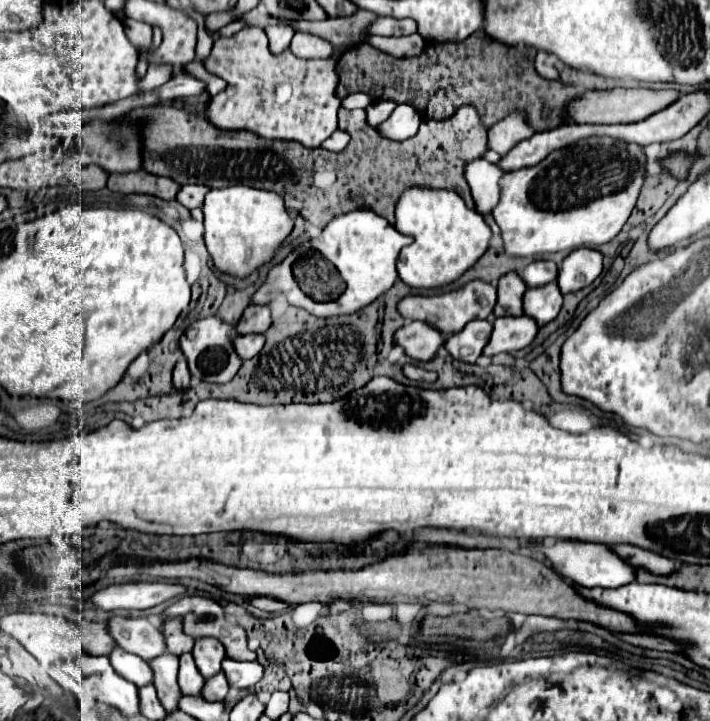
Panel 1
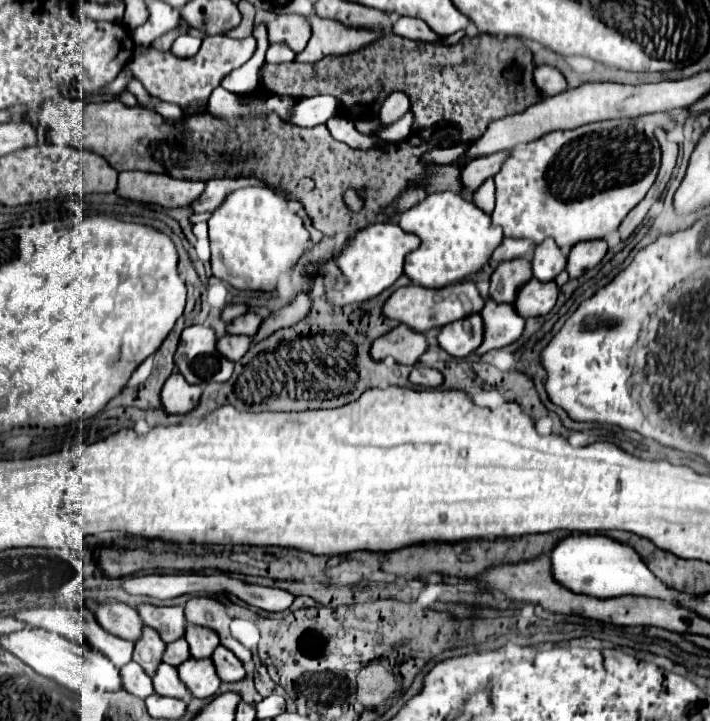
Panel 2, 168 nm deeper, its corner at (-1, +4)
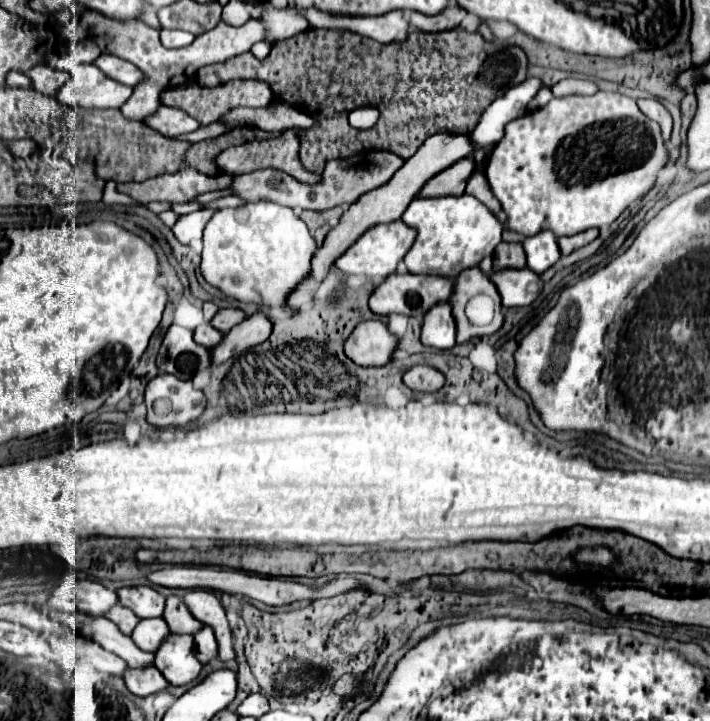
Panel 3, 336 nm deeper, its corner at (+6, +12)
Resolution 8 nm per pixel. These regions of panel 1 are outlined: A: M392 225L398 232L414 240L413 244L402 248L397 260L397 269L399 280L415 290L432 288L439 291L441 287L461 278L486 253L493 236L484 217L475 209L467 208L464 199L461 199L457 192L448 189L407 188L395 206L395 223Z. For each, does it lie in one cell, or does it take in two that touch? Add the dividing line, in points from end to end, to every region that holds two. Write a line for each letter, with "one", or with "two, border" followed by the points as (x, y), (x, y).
A: one

